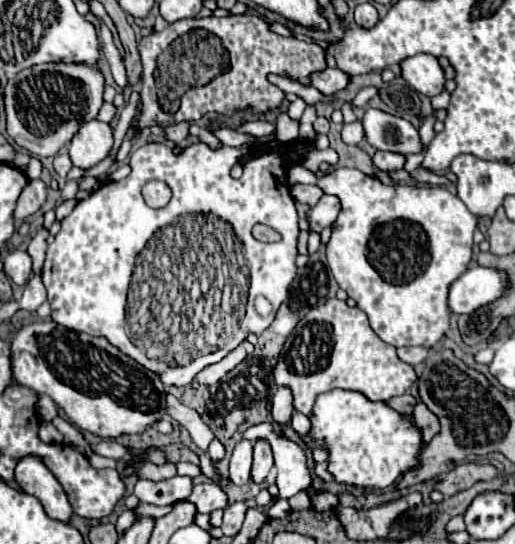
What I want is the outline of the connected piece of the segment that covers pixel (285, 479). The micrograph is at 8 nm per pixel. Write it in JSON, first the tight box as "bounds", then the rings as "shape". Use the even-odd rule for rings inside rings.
{"bounds":[244,421,314,513],"shape":[[[268,421],[256,423],[244,433],[244,437],[250,441],[258,441],[258,439],[268,441],[274,453],[274,465],[278,469],[276,475],[278,497],[272,497],[268,505],[260,507],[260,513],[266,513],[278,499],[290,499],[296,493],[312,487],[314,473],[308,467],[308,457],[304,447],[298,441],[292,441],[284,433],[280,433],[274,423]]]}

